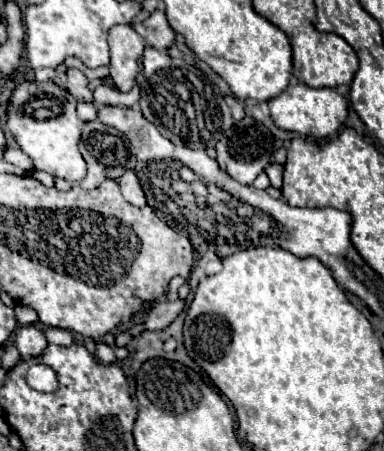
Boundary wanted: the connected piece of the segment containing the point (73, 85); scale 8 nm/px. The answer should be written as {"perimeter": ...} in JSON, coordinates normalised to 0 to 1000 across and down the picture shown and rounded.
{"perimeter":[[[177,151],[172,155],[172,200],[203,222],[203,226],[245,226],[240,200],[229,195],[229,173],[214,155],[203,151]]]}

